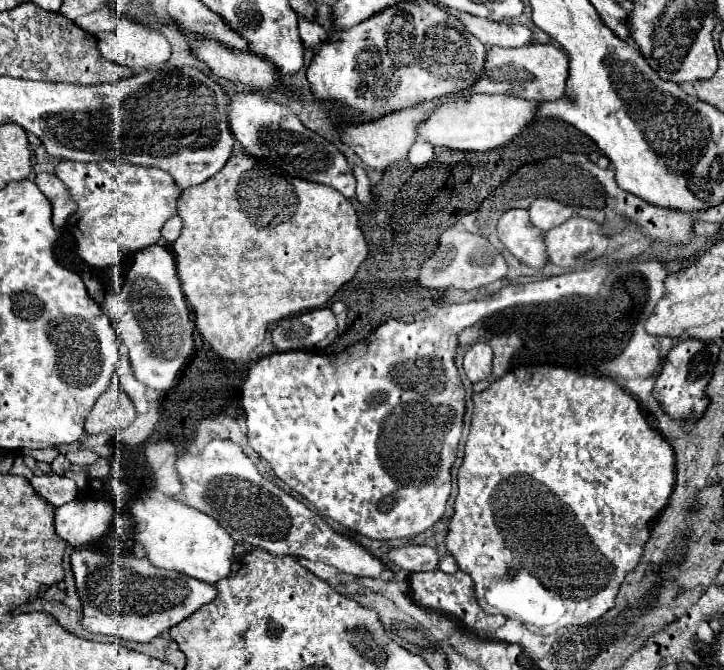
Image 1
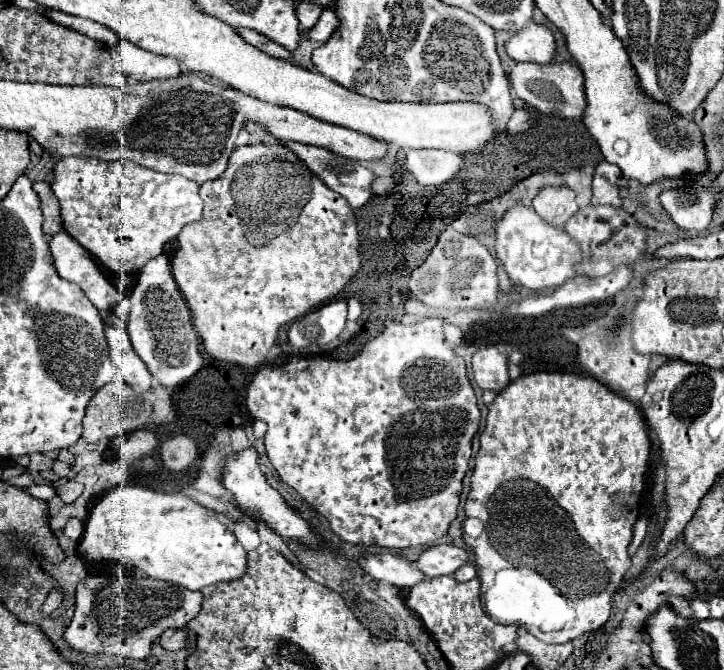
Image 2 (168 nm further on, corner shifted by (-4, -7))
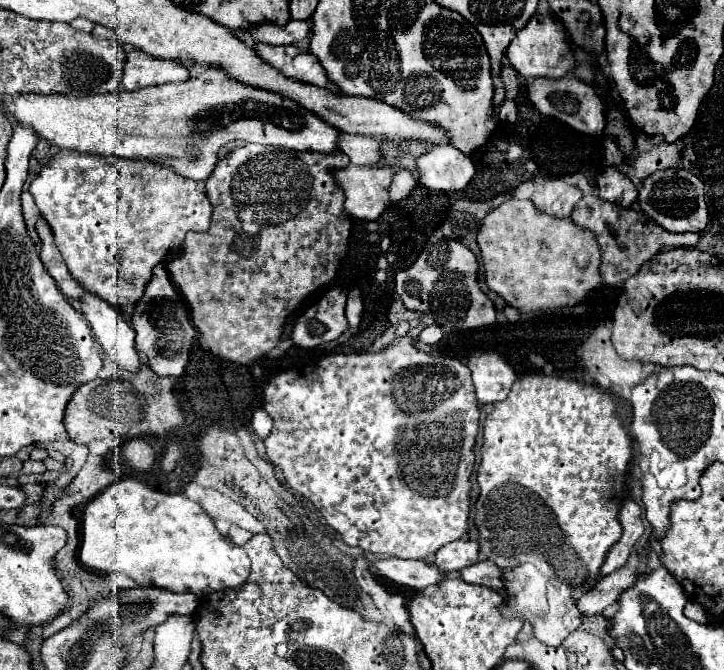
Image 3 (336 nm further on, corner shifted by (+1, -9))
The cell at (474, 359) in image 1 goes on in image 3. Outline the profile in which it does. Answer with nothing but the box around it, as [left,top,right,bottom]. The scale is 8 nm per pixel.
[467,352,515,404]

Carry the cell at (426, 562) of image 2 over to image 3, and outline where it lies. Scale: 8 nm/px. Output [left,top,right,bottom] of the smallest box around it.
[435,540,479,574]

